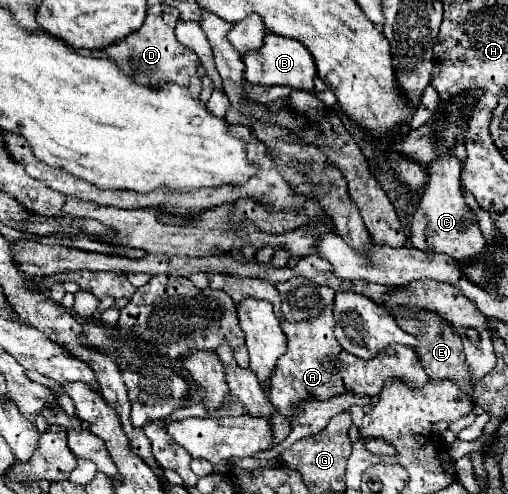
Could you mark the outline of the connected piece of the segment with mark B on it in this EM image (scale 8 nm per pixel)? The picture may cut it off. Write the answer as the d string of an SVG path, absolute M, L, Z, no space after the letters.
M268 33L264 37L264 47L260 51L244 55L242 61L246 65L246 69L244 69L246 81L250 81L254 85L288 85L292 89L314 91L316 63L310 57L310 51L296 39L278 37L274 33Z

